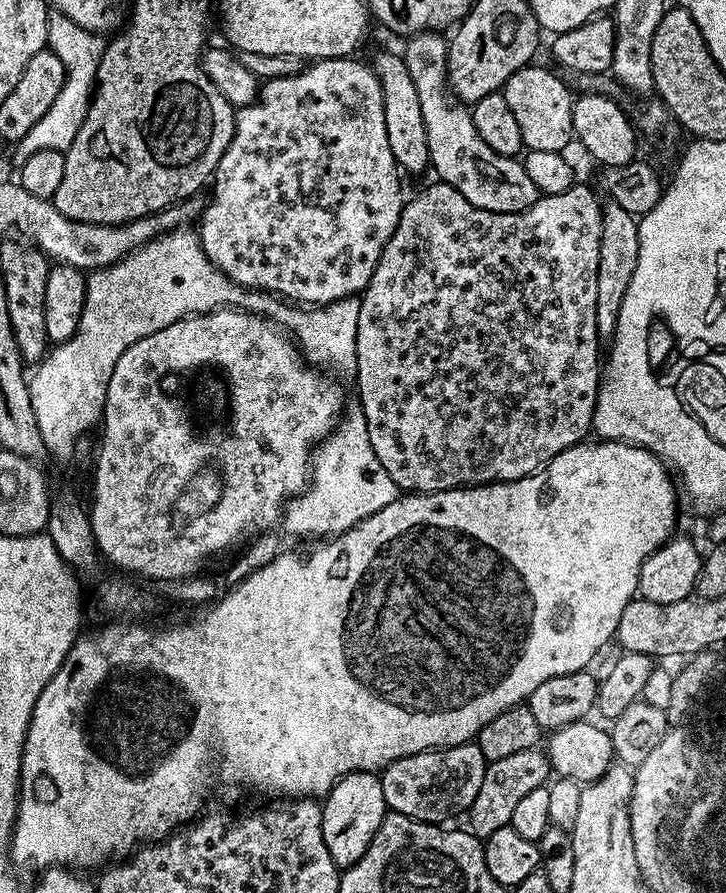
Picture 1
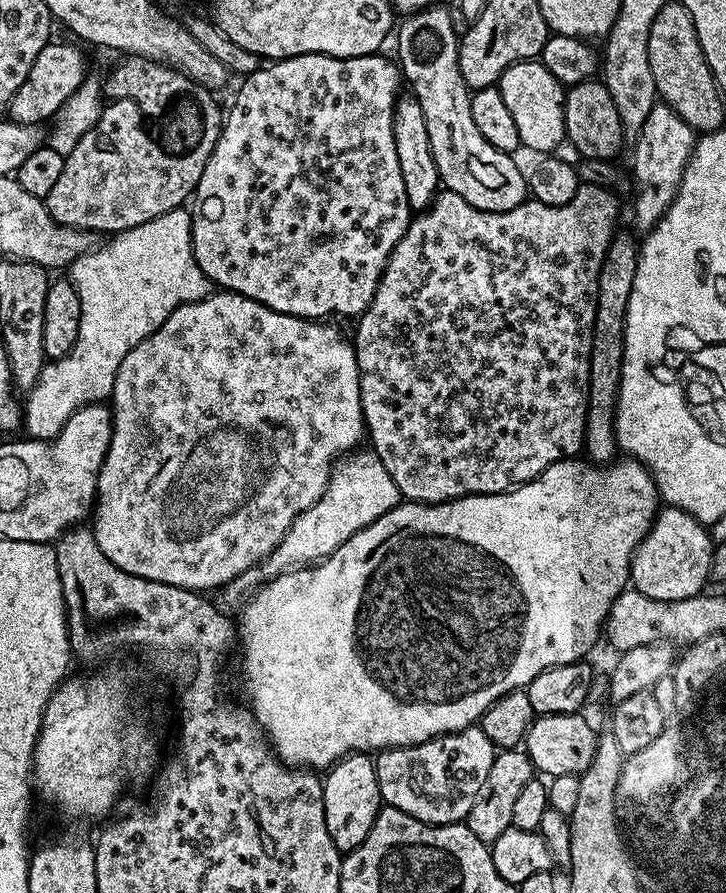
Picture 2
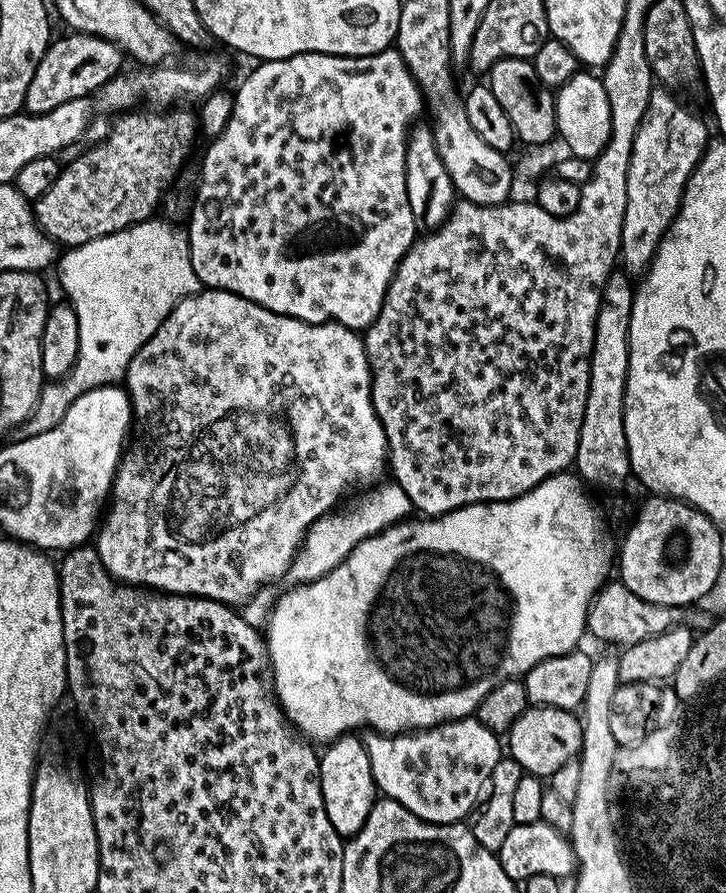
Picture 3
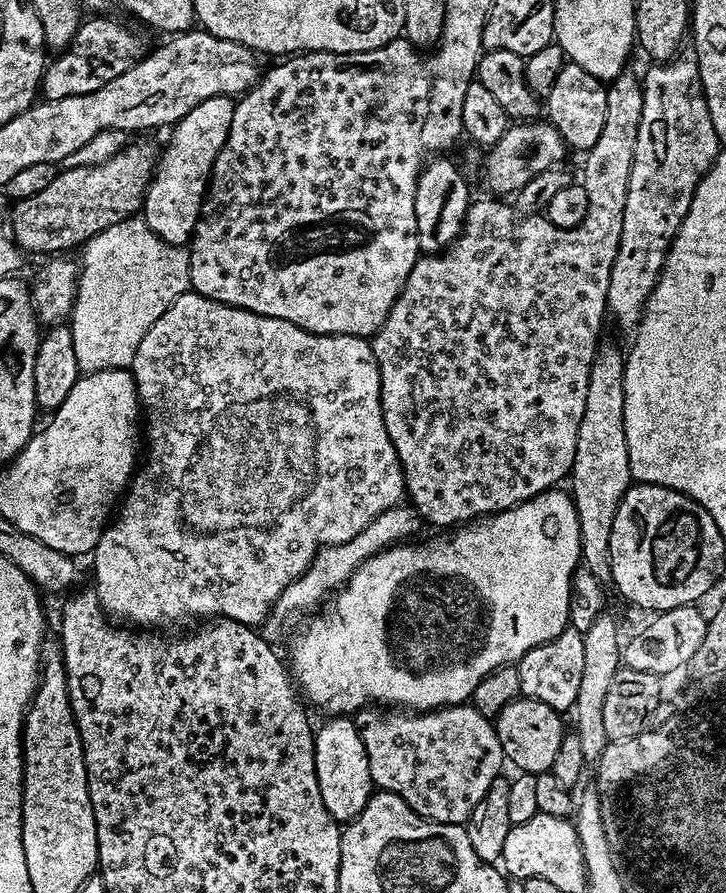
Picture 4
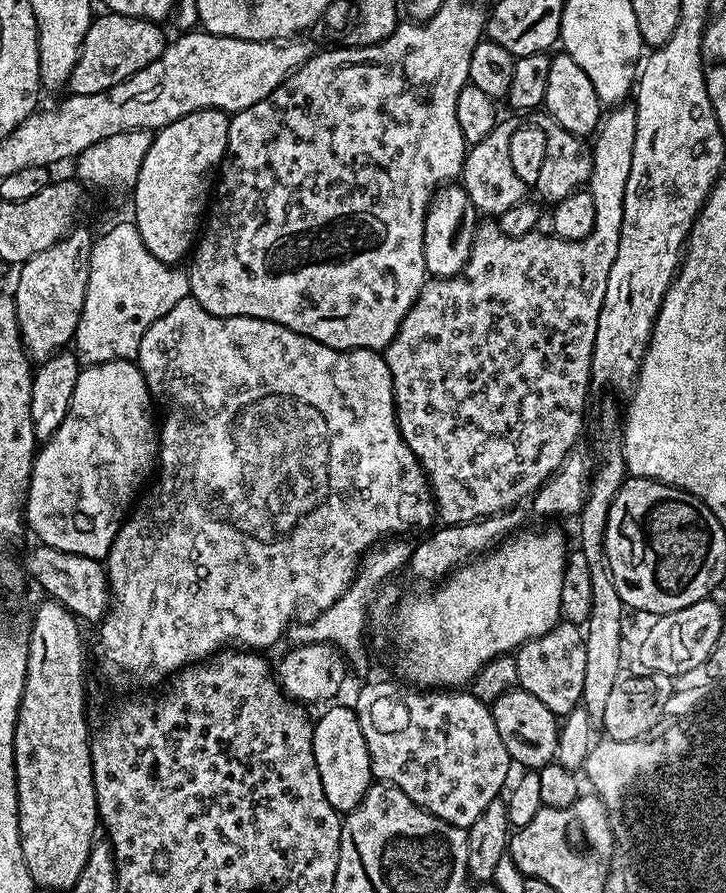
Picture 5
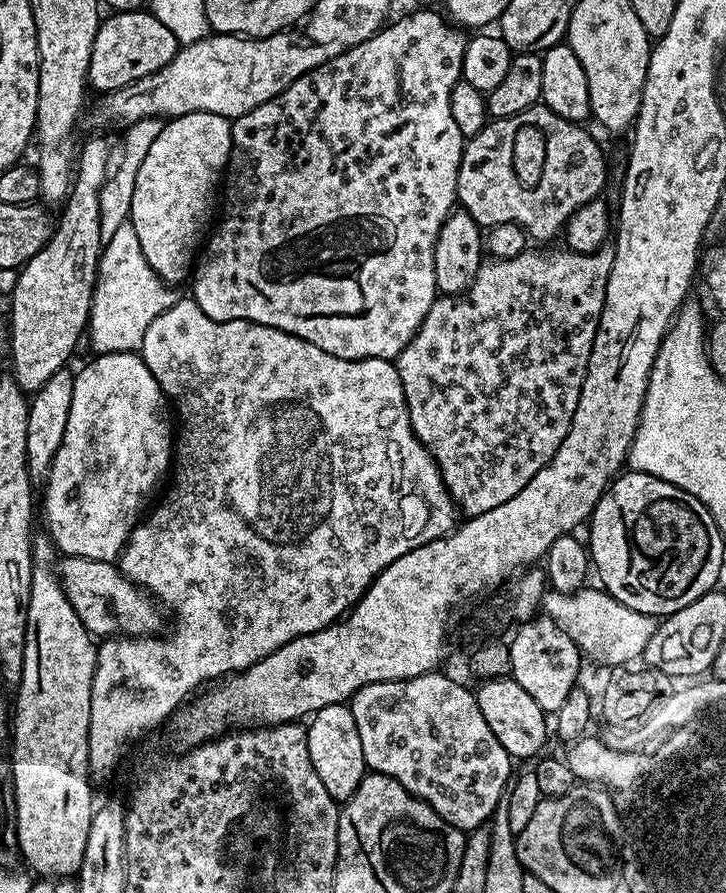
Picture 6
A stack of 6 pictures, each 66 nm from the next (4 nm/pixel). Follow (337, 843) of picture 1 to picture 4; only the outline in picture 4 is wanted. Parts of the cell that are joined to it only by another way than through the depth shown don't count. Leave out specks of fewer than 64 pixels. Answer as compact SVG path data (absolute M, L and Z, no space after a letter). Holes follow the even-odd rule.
M332 718L329 724L319 725L315 733L316 773L318 774L318 790L322 790L322 802L326 802L326 810L338 822L350 822L366 806L366 802L374 791L370 774L370 762L367 758L366 746L360 736L360 729L355 719Z

